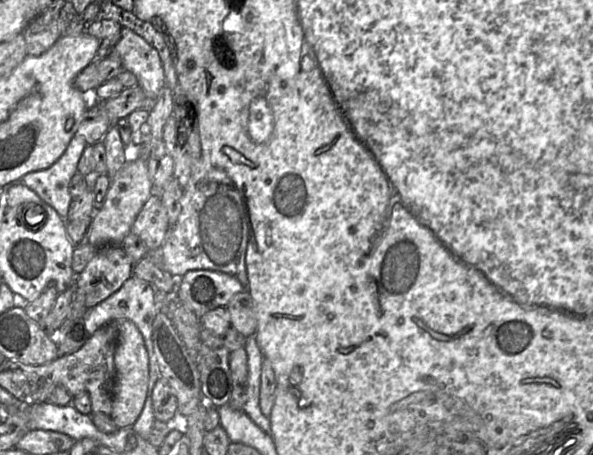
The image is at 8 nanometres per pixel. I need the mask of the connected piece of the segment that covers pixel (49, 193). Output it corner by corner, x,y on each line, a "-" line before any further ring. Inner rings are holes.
74,135
62,156
49,168
24,175
18,182
34,191
45,203
66,219
72,197
69,184
87,143

